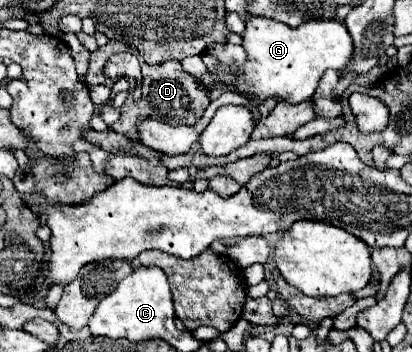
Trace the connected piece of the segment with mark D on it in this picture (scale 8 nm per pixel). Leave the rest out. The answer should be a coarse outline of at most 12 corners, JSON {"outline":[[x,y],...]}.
{"outline":[[180,62],[142,66],[110,130],[138,140],[144,118],[194,126],[208,92]]}

